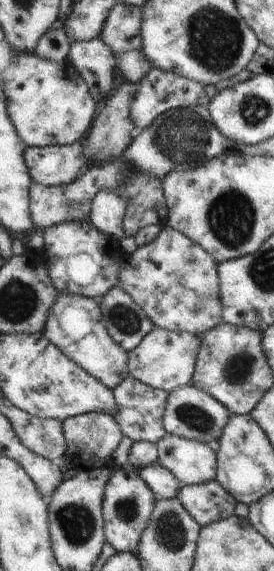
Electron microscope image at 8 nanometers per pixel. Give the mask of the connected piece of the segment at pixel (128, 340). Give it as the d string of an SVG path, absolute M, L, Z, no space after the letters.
M114 286L108 293L105 293L99 306L106 331L117 345L127 352L136 349L144 336L155 328L145 311L120 286Z

